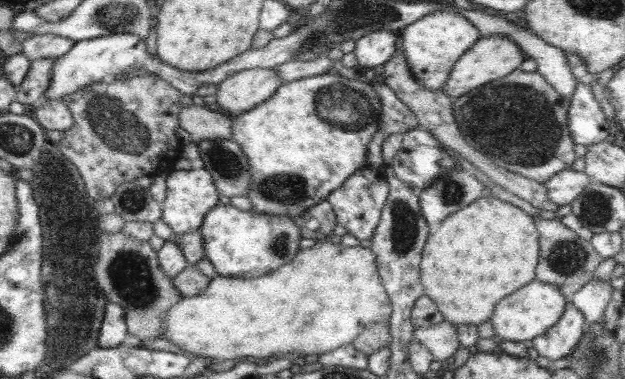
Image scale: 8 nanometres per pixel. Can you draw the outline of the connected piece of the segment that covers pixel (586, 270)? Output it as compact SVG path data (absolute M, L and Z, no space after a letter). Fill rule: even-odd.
M535 218L534 225L539 234L540 258L536 267L536 280L558 287L568 299L592 279L594 271L603 258L596 252L590 241L578 237L560 219Z

